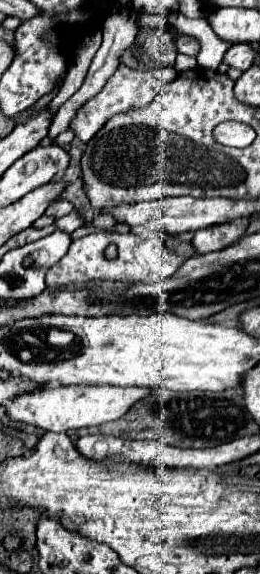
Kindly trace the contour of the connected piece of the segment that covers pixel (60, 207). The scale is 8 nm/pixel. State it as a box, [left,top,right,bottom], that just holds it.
[47,200,73,218]

